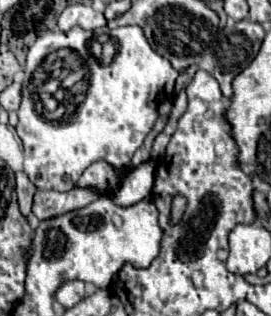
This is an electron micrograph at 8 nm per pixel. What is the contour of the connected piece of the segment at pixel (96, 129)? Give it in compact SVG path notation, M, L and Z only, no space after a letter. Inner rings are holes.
M75 26L69 32L43 32L27 52L25 74L31 78L31 70L59 48L79 50L87 66L91 66L87 96L77 108L73 120L59 124L37 114L31 91L25 86L17 112L17 134L25 146L25 174L29 180L41 190L67 192L75 188L83 170L93 162L105 160L115 170L129 168L133 152L143 144L157 120L157 106L171 96L179 72L149 46L139 26L119 26L115 30L99 28L93 32ZM95 40L101 42L101 46L95 46Z

